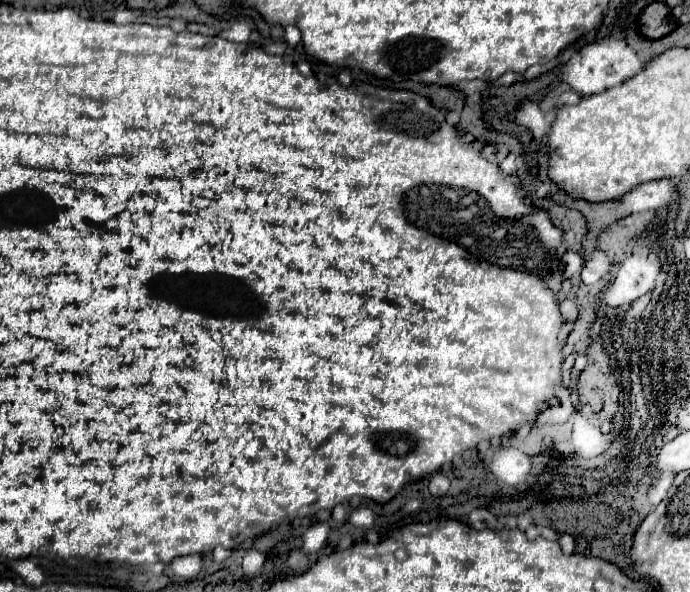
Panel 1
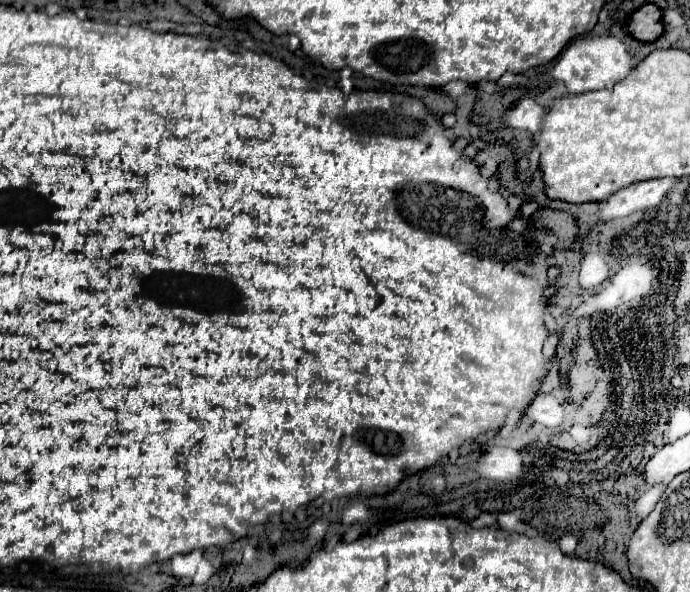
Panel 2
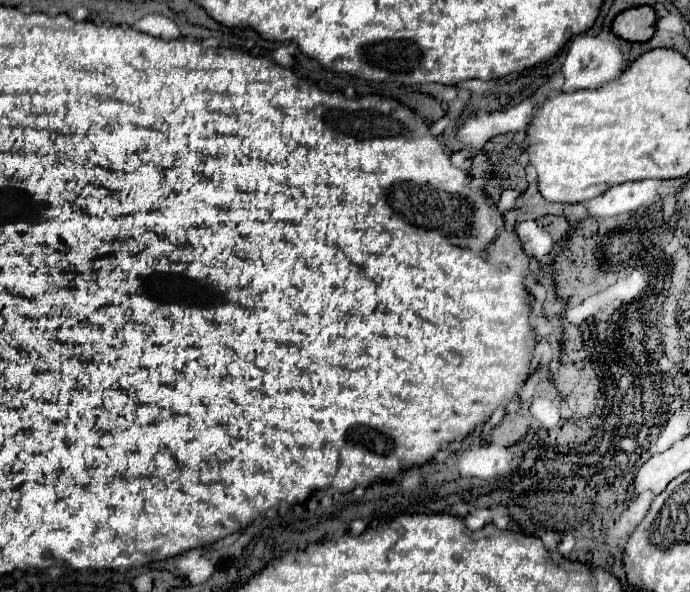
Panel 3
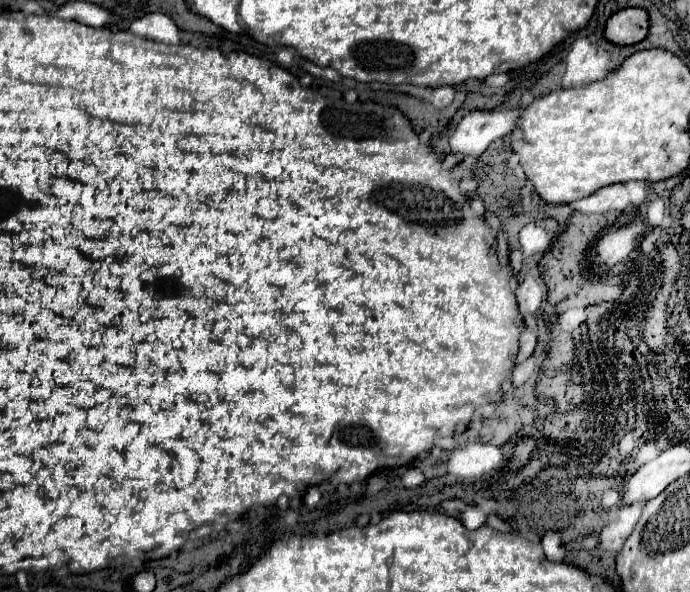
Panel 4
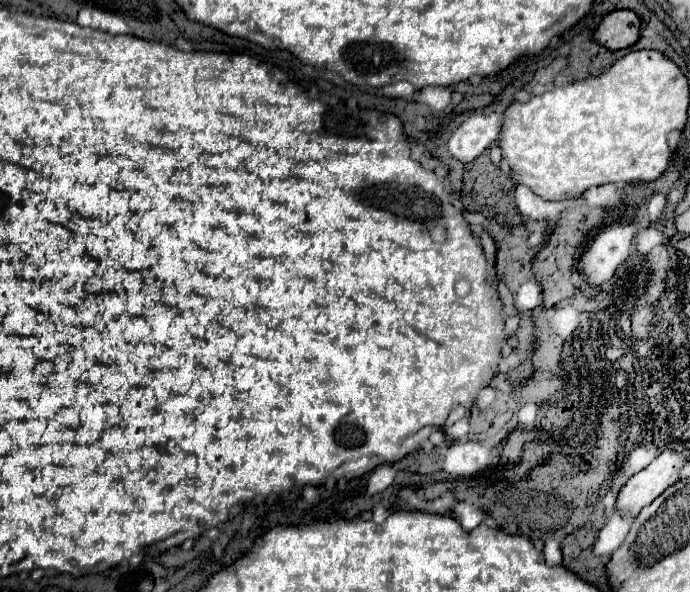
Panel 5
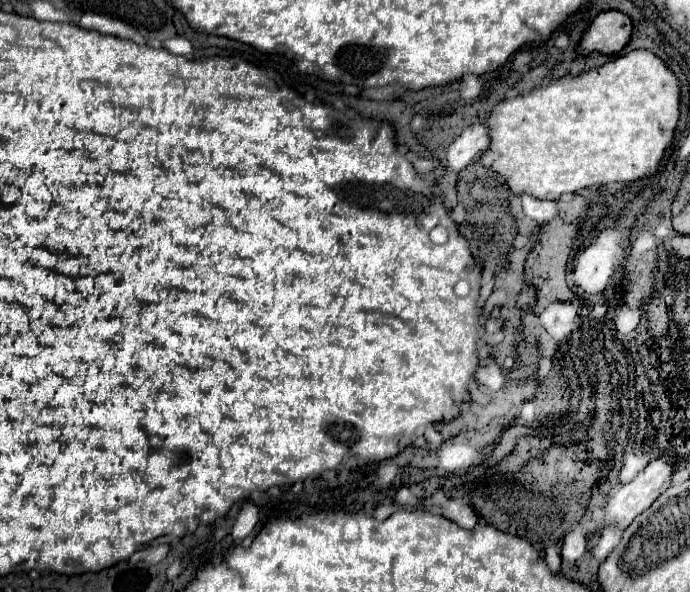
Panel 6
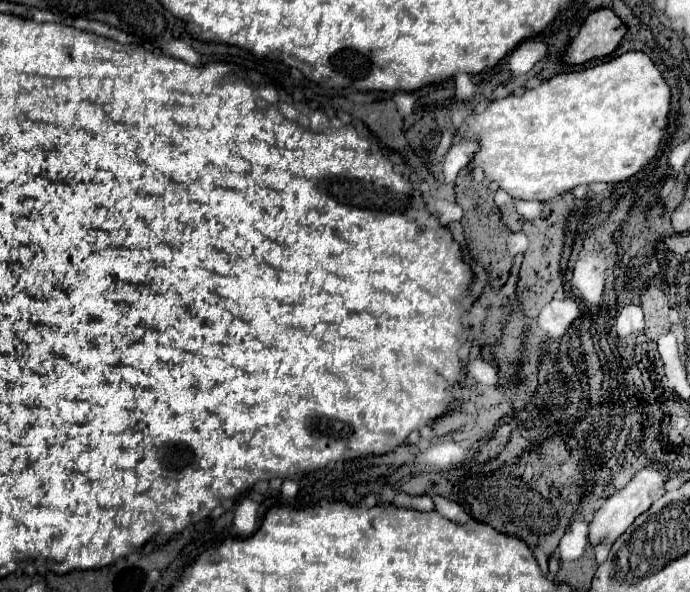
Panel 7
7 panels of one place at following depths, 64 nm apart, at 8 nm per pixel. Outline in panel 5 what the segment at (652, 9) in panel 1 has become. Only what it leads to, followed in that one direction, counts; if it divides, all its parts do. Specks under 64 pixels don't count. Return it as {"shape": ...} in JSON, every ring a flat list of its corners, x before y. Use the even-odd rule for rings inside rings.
{"shape":[[614,10,606,14,596,32,594,42,604,44,608,50,620,50,632,46,640,36,640,20,632,10]]}

